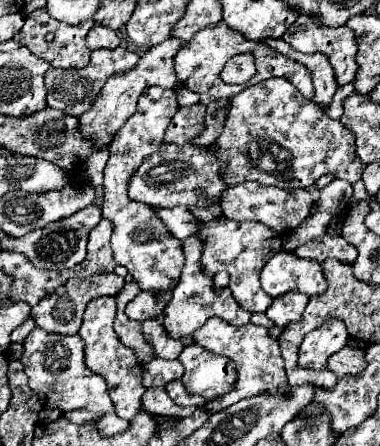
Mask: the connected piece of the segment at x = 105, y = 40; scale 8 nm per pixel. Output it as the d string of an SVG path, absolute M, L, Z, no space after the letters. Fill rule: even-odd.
M95 25L89 35L87 35L87 47L91 51L95 49L108 49L113 50L118 47L121 43L120 38L117 36L116 32L109 29L109 27L103 27L103 25Z

